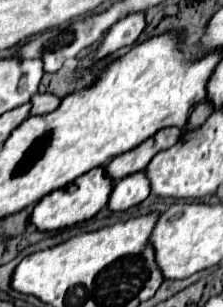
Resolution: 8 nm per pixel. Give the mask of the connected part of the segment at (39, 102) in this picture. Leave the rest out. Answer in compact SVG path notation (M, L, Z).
M36 93L36 95L32 95L30 103L32 103L30 115L44 115L44 113L50 113L58 107L60 97L50 95L50 93Z

